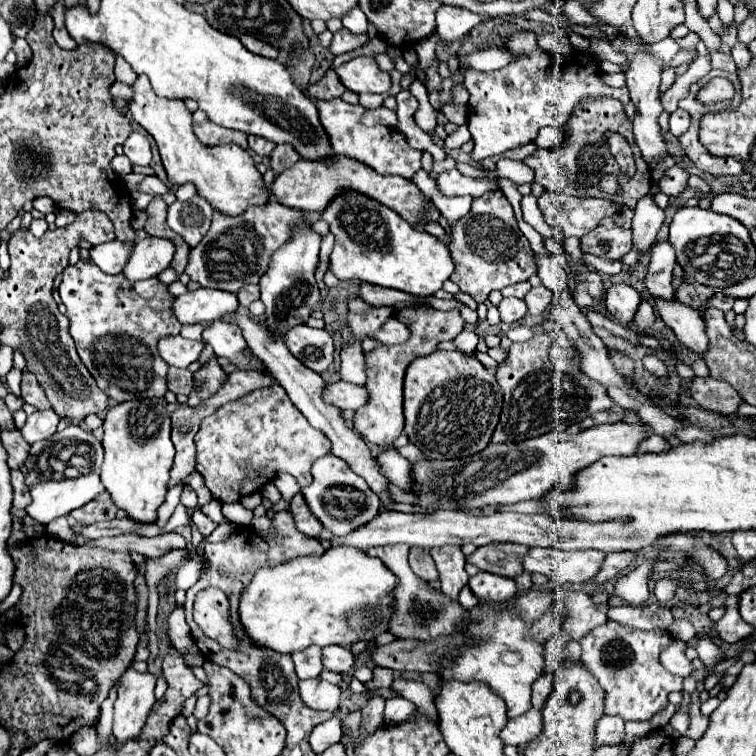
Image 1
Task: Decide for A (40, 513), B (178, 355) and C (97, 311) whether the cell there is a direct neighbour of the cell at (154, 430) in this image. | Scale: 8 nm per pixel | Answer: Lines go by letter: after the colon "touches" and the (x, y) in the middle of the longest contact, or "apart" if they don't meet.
A: touches (100, 480)
B: apart
C: touches (138, 399)

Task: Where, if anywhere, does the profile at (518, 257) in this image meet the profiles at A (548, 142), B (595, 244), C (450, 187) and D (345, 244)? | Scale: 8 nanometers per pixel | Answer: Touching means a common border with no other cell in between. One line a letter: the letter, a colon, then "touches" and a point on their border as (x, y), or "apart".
A: apart
B: apart
C: touches (486, 192)
D: touches (452, 260)

